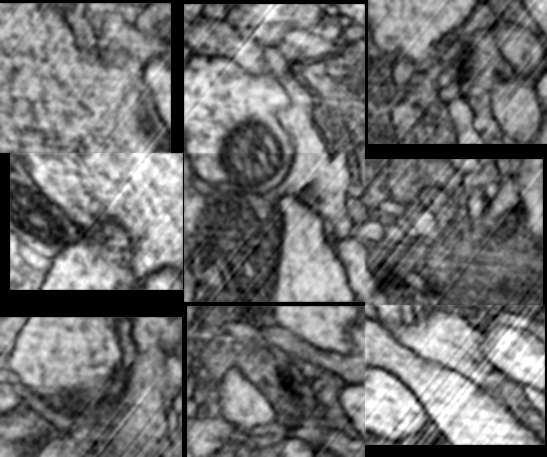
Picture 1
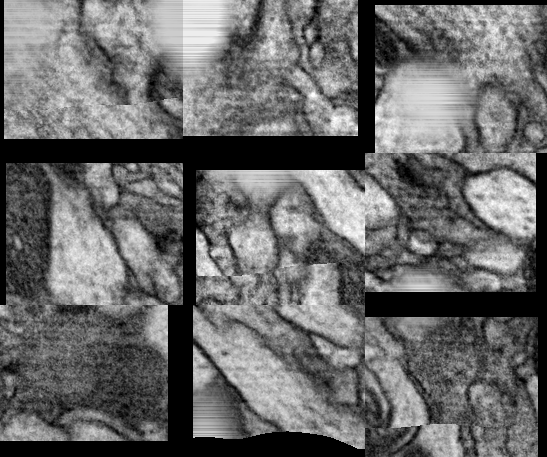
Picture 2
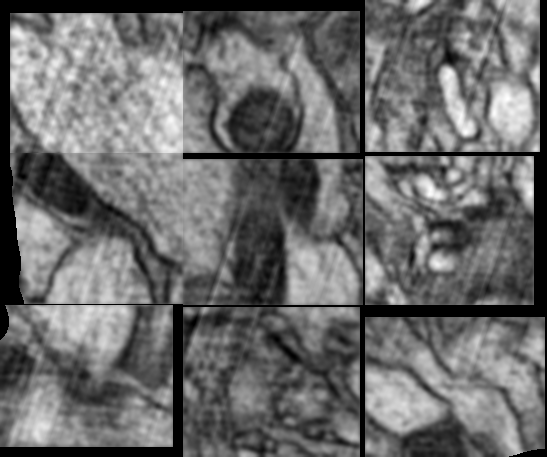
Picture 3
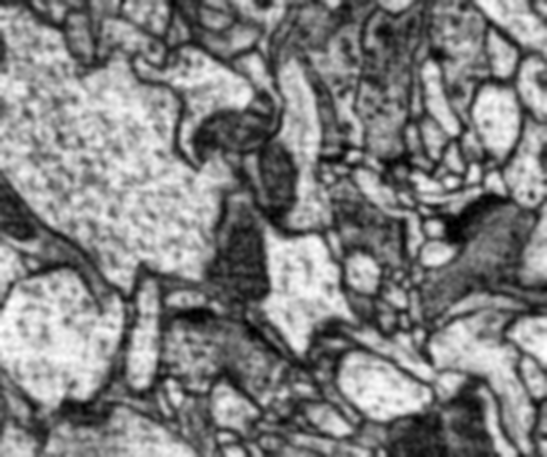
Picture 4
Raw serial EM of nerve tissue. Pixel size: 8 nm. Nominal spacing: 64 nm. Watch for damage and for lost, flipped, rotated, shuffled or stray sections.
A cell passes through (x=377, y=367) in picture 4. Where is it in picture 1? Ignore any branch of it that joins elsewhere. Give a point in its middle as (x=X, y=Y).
(x=378, y=401)

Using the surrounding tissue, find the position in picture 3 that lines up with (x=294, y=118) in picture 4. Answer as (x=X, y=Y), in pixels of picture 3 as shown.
(x=312, y=132)

